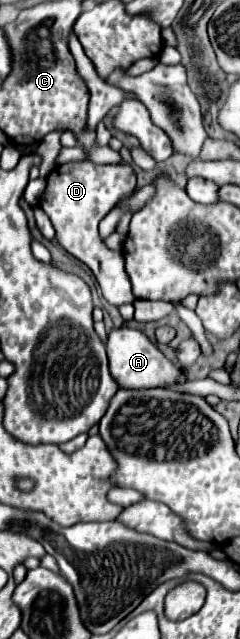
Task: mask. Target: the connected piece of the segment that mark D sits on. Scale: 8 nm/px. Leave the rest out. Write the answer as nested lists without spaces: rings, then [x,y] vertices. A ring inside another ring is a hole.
[[[69,162],[55,166],[53,172],[47,176],[47,188],[41,198],[41,208],[49,216],[51,224],[57,230],[57,242],[75,258],[91,268],[95,274],[103,298],[113,304],[133,304],[135,296],[131,292],[131,282],[125,272],[125,262],[121,252],[109,250],[97,232],[97,224],[101,218],[125,196],[133,194],[135,190],[135,172],[129,164],[117,166],[99,166],[93,162]]]

